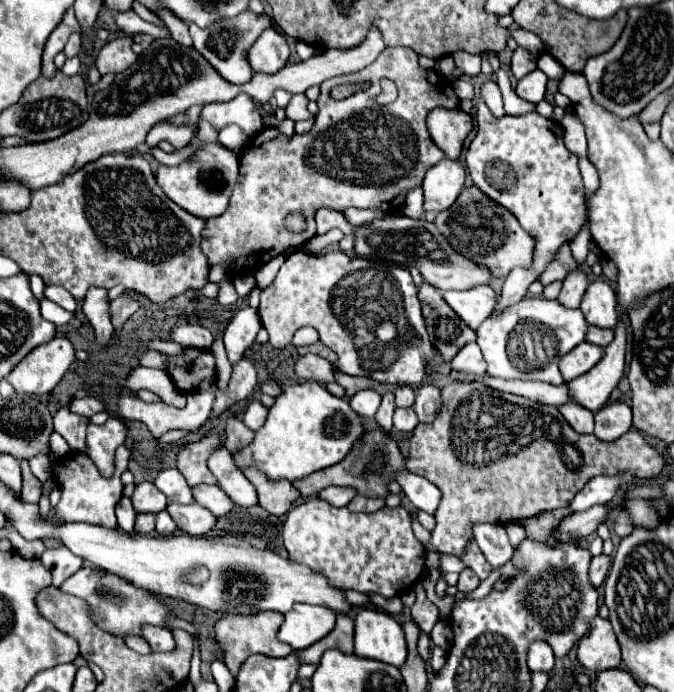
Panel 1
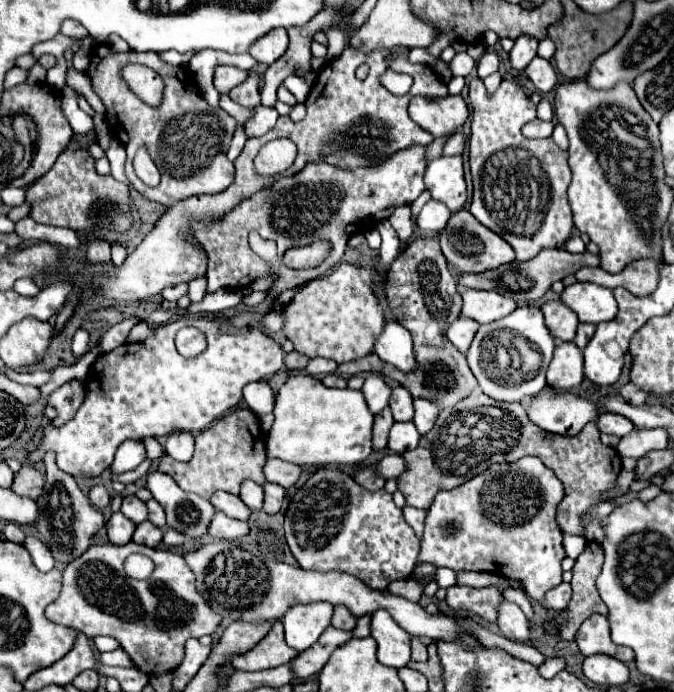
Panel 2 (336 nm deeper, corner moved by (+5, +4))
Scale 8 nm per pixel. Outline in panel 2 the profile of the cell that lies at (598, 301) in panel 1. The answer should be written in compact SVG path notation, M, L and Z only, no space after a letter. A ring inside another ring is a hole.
M574 283L562 291L562 303L570 307L580 323L598 325L616 317L616 299L612 289L596 283Z

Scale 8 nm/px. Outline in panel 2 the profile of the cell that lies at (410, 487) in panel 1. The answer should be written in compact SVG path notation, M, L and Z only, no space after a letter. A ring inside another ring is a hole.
M312 375L290 377L274 407L274 425L268 433L266 453L294 465L356 465L372 453L372 425L370 413L362 391L324 387Z

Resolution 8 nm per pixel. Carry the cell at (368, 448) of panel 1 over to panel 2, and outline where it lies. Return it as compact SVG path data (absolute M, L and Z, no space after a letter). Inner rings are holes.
M268 457L266 463L264 463L266 481L268 483L278 483L284 489L290 489L298 481L298 475L300 475L300 467L292 465L292 463L286 463L282 459L270 459Z

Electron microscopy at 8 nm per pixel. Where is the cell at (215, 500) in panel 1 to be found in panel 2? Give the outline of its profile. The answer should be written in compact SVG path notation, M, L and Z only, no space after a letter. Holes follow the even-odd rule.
M216 491L210 499L210 503L218 509L218 511L224 511L228 517L234 517L234 519L240 519L240 521L246 521L250 517L250 509L242 503L240 497L236 495L230 495L230 493L222 493L222 491Z

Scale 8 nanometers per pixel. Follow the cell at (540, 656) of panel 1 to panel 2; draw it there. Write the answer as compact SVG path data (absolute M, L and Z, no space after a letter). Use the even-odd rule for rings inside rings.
M502 599L498 605L498 619L496 619L498 629L502 631L504 637L520 643L530 641L530 627L528 627L528 617L522 613L522 609L516 603L510 603Z

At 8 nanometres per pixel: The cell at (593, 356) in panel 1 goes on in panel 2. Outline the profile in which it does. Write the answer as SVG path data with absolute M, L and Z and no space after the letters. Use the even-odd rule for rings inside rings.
M558 343L554 349L554 359L546 371L548 385L556 391L574 391L572 387L580 387L582 379L584 379L584 355L582 355L582 351L574 343Z

